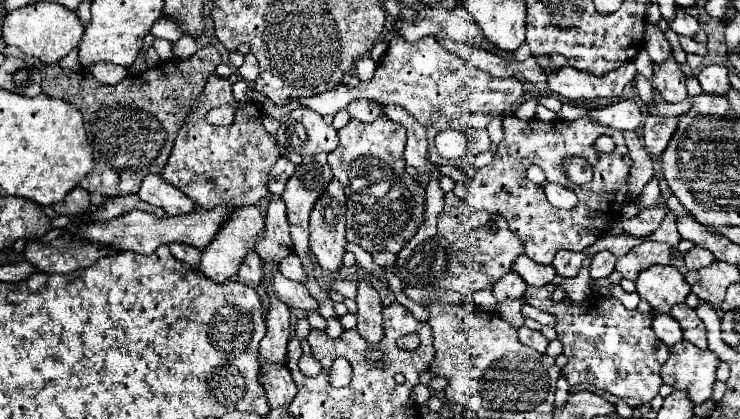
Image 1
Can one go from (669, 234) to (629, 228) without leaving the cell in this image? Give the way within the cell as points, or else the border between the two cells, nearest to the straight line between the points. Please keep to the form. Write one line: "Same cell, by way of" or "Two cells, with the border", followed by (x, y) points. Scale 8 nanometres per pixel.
Two cells, with the border (642, 240), (644, 236), (651, 235), (651, 233), (657, 231), (660, 222), (662, 222), (666, 217), (667, 211), (669, 211)

